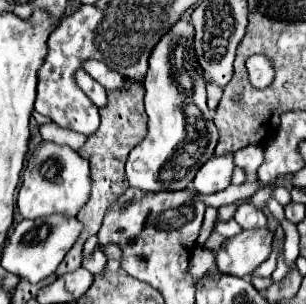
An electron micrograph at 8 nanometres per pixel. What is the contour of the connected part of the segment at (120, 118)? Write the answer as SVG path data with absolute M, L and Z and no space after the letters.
M129 82L127 88L117 90L117 92L107 92L107 106L99 110L101 114L101 126L95 134L91 134L85 142L85 146L79 150L79 154L83 158L87 158L91 162L91 194L89 200L83 204L83 208L79 210L77 218L85 224L85 230L81 232L79 240L75 242L75 248L71 250L71 254L63 260L65 264L69 264L69 272L77 270L81 266L81 250L83 250L83 242L97 234L97 230L101 228L101 222L107 214L107 210L111 208L111 204L117 202L117 198L127 190L127 178L125 178L125 160L129 156L129 152L145 138L147 132L147 114L143 110L143 86L137 82Z

